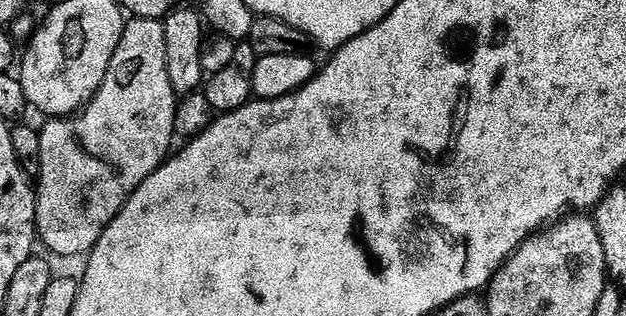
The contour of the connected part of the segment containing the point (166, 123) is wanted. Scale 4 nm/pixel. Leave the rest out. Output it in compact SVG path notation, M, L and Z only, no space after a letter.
M131 18L129 22L123 26L122 36L120 37L120 45L116 49L116 53L112 57L112 61L108 65L108 73L104 77L104 81L100 85L100 89L94 94L93 99L86 104L84 110L71 121L66 117L54 117L49 120L50 123L46 128L40 131L40 153L36 160L36 168L38 167L39 179L36 179L36 194L38 196L38 221L36 224L36 235L42 243L50 251L55 251L58 255L82 255L89 256L90 251L96 244L98 238L104 233L104 229L115 217L118 216L122 206L128 201L128 197L132 197L132 193L136 193L136 189L148 177L152 177L152 173L156 173L156 169L166 162L171 154L170 142L176 139L174 134L174 118L176 117L176 109L178 102L174 90L172 89L172 81L168 77L168 65L166 64L166 42L164 41L164 29L162 23L157 19L135 19Z

